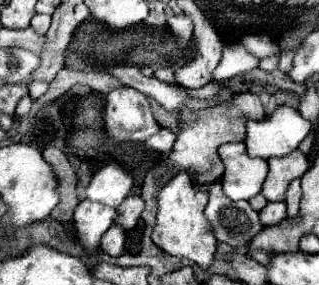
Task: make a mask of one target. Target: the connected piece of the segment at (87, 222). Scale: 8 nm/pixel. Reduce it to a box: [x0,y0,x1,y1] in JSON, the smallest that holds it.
[73,200,115,252]

